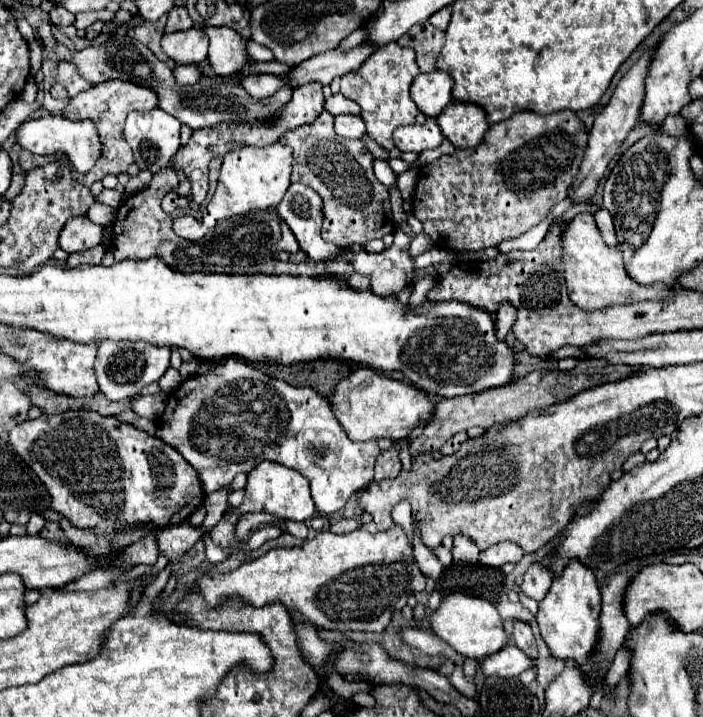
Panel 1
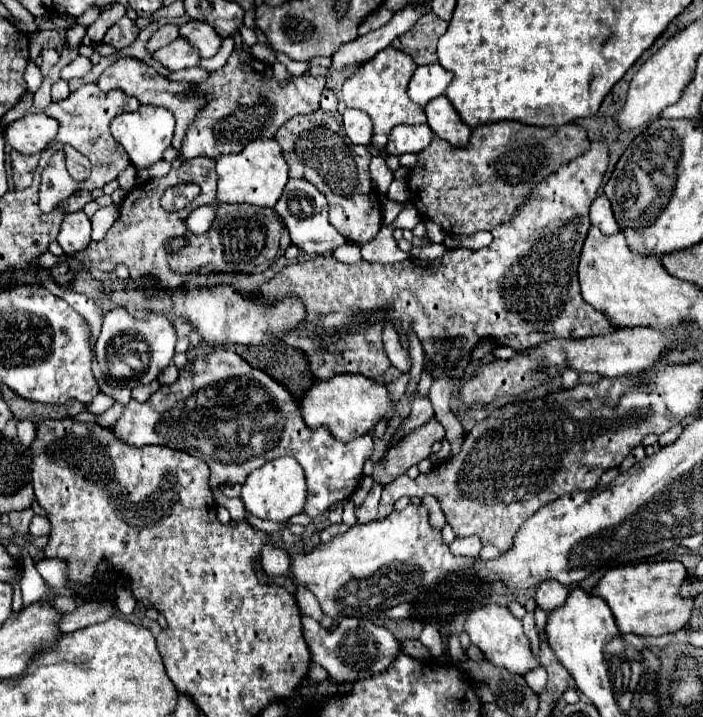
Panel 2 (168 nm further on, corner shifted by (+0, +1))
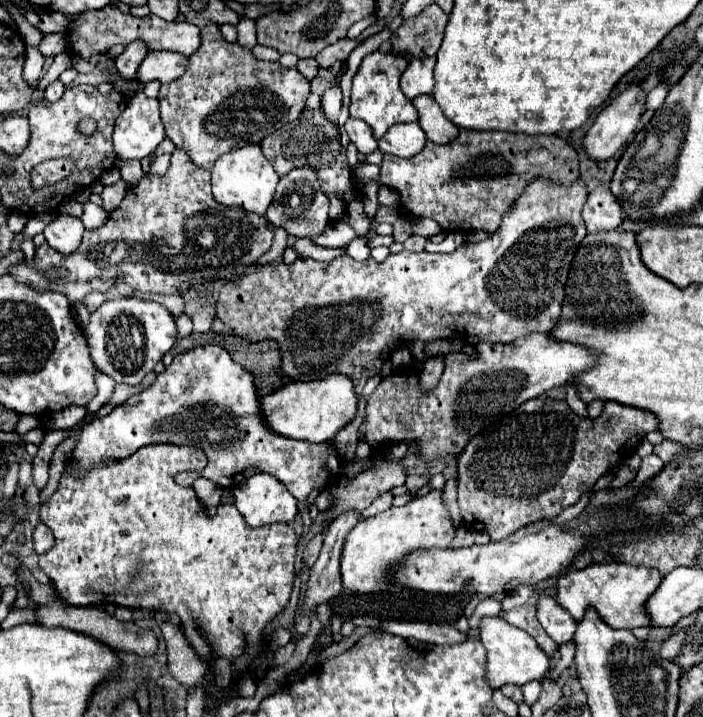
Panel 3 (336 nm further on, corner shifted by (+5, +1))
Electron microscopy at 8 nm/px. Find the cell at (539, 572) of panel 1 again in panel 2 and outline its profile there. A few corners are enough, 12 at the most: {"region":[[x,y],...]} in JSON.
{"region":[[544,580],[536,590],[536,604],[550,612],[564,602],[568,588]]}

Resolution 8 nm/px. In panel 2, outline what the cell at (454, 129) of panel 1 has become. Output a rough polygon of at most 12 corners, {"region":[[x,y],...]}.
{"region":[[446,96],[424,108],[438,138],[458,148],[472,128],[464,124]]}

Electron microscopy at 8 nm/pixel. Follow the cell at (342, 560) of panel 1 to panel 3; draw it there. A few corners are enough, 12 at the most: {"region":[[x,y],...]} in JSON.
{"region":[[443,490],[363,518],[349,532],[345,590],[391,590],[387,566],[447,548]]}

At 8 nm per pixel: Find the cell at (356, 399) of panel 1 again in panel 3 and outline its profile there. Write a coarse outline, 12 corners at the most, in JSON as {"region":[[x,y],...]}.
{"region":[[347,376],[261,398],[271,432],[327,442],[357,412]]}

